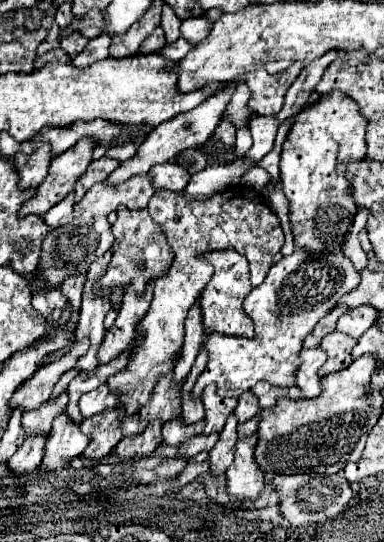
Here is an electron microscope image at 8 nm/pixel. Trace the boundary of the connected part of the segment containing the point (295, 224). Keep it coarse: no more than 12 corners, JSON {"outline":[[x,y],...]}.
{"outline":[[332,92],[282,144],[294,242],[342,252],[366,118]]}

